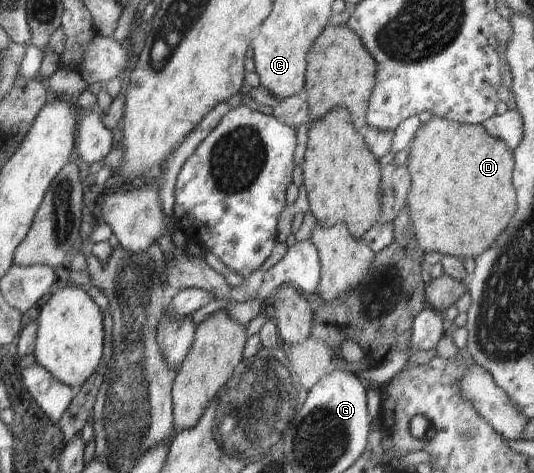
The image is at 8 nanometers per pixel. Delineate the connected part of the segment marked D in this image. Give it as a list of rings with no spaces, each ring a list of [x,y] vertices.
[[[432,116],[419,127],[404,166],[411,177],[407,195],[409,218],[415,240],[423,252],[437,251],[462,261],[468,257],[476,259],[498,239],[514,215],[516,192],[511,180],[515,166],[513,152],[488,134],[483,125],[463,124]]]

